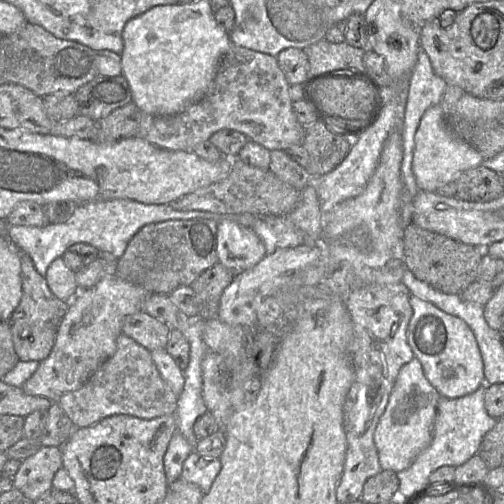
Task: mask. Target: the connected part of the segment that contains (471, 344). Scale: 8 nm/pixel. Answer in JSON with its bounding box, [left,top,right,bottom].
[407,295,486,399]

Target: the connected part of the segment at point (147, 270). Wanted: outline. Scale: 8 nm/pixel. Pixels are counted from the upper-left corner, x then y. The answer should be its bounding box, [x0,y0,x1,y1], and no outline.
[117,218,219,295]

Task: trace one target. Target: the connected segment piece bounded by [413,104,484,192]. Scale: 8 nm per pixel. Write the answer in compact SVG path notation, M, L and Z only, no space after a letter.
M440 104L427 109L415 135L413 173L419 190L436 192L439 187L454 182L465 170L482 165L483 161L483 156L473 146L449 130Z

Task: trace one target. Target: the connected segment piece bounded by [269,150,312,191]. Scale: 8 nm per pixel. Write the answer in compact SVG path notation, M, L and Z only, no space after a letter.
M284 150L270 151L269 169L282 181L302 191L312 182L312 176Z

